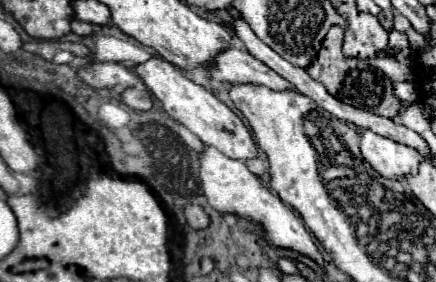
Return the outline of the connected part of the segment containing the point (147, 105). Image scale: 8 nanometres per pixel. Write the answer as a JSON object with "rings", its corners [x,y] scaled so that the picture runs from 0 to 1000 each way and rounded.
{"rings":[[[289,312],[280,326],[280,362],[303,390],[344,390],[349,383],[344,326],[317,319],[317,312]]]}

